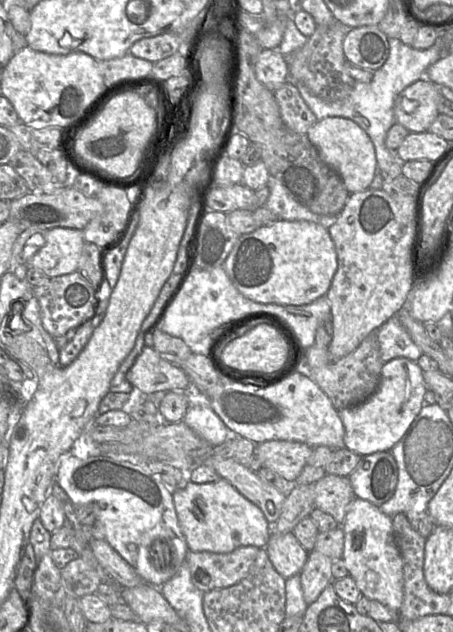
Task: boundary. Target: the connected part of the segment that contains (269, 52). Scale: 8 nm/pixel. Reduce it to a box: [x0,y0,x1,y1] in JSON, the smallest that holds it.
[255,48,289,92]

